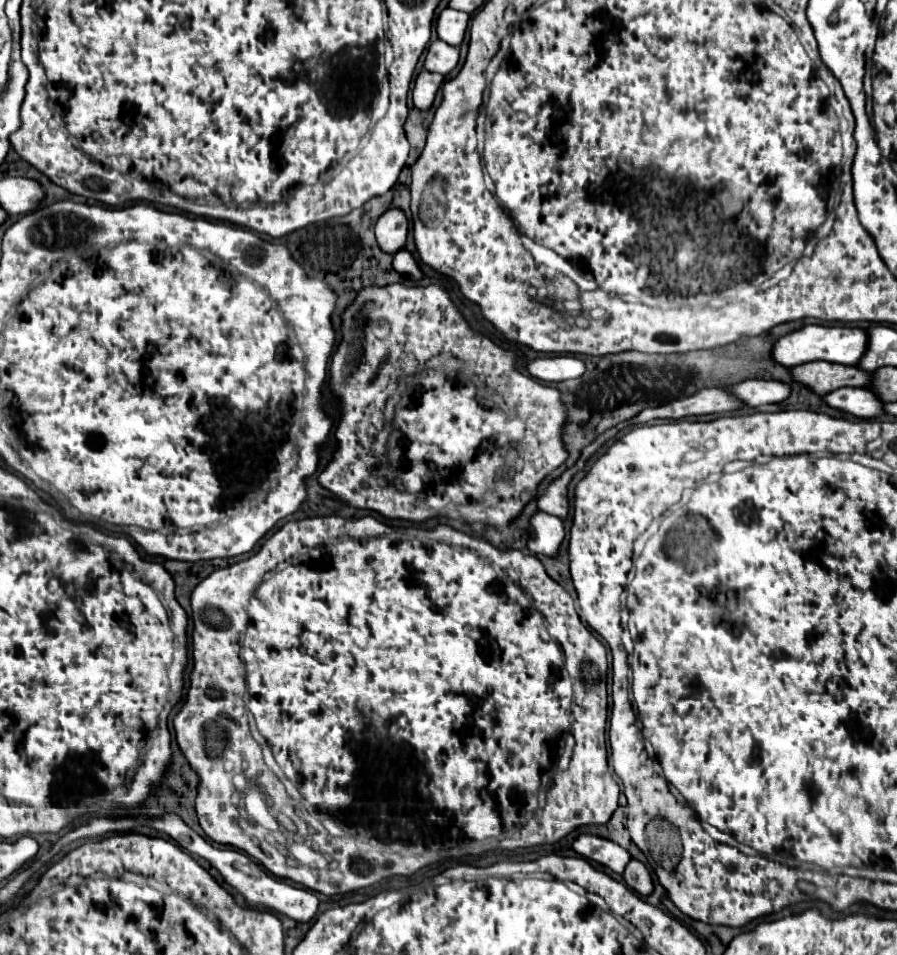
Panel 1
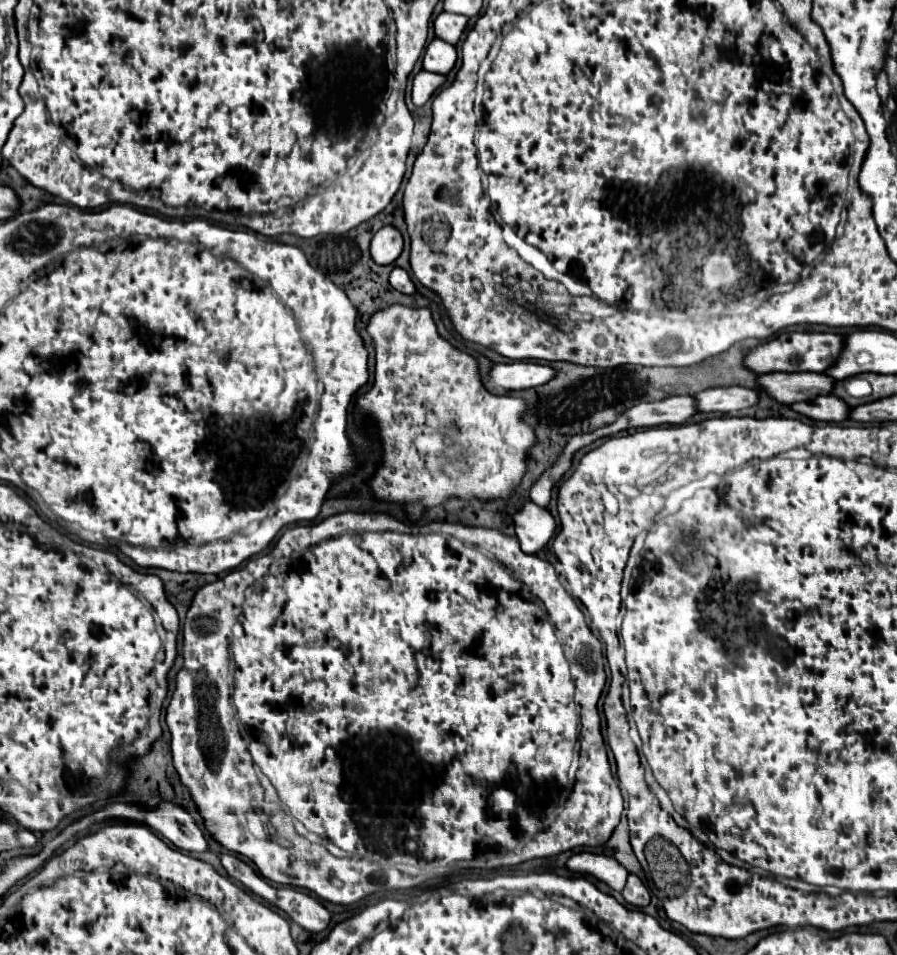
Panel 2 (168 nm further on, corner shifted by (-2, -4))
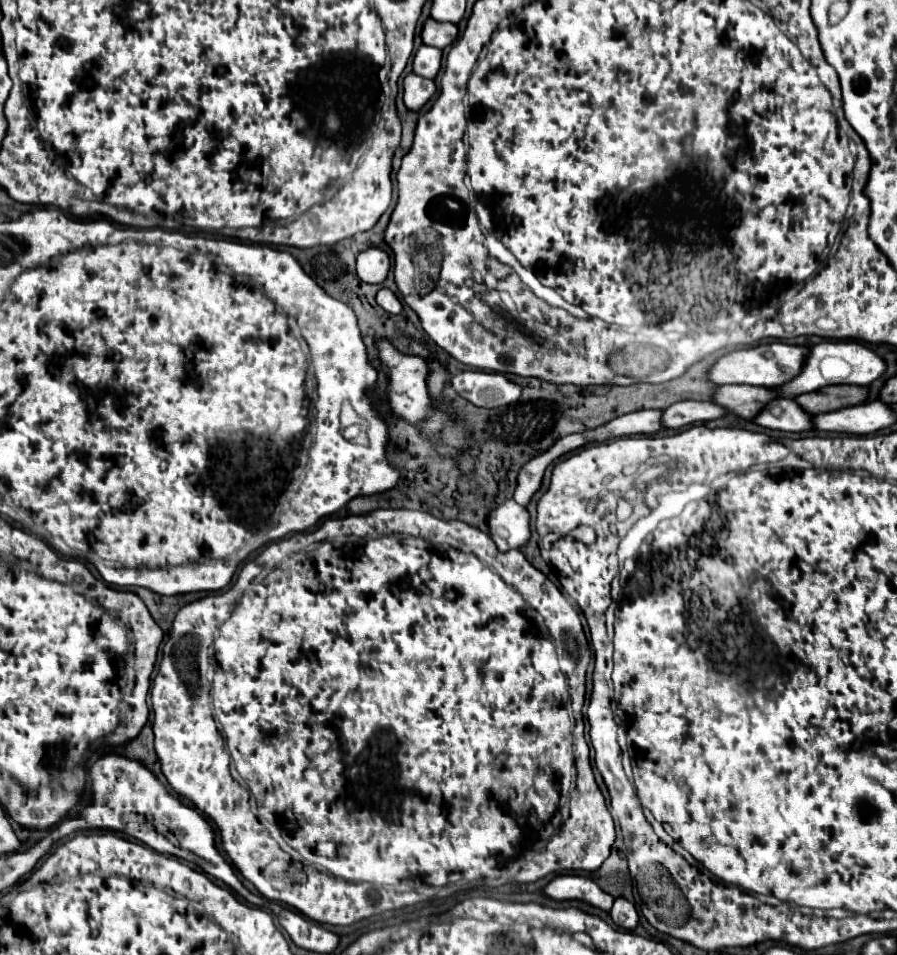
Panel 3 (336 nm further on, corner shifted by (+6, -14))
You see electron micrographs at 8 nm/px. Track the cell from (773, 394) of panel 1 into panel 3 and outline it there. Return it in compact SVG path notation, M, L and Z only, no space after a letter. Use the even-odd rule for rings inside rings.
M679 401L679 403L673 403L671 407L665 409L663 425L669 429L679 429L689 423L703 423L703 421L711 421L711 419L721 419L725 415L727 415L727 409L719 407L715 401Z

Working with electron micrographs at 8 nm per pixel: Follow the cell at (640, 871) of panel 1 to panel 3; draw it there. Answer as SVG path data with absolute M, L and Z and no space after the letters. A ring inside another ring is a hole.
M625 897L615 899L613 909L611 909L611 917L613 917L615 925L619 925L623 929L629 929L629 931L633 931L637 927L637 921L639 921L635 905L631 901L627 901Z

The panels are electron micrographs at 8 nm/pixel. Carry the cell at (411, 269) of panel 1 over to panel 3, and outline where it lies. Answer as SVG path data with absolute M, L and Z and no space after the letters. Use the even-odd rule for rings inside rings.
M387 287L379 289L379 293L377 293L377 303L379 303L387 313L393 313L393 315L401 313L401 309L403 309L401 301L397 299L397 295L395 295L391 289L387 289Z

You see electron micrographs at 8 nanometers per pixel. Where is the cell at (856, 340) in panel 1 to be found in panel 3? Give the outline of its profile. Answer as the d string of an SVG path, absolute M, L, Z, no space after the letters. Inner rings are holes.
M767 343L757 345L749 349L733 351L725 357L721 357L709 371L709 379L717 385L727 383L747 383L747 385L763 385L763 387L779 387L783 383L789 383L799 375L803 369L803 363L807 361L809 347L805 345L787 345L787 343Z

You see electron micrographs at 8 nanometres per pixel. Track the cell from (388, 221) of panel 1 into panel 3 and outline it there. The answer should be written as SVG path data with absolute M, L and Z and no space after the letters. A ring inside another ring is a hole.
M369 247L357 255L357 275L365 283L383 283L389 265L389 255L379 247Z

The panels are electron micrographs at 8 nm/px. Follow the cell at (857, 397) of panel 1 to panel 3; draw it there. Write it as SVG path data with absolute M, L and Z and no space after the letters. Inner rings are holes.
M775 399L771 401L755 419L757 425L767 429L779 429L787 433L803 433L811 431L813 415L807 415L793 399Z

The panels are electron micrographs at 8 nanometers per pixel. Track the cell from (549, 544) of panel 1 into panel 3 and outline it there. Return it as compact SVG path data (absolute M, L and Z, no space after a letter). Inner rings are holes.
M513 499L493 509L487 523L499 551L521 549L531 539L531 515Z

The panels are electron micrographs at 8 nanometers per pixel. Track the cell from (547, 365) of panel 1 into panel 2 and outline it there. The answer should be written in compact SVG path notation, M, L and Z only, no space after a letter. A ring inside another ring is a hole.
M513 361L493 365L489 371L489 381L503 391L523 391L547 383L553 375L555 371L549 365L533 361Z

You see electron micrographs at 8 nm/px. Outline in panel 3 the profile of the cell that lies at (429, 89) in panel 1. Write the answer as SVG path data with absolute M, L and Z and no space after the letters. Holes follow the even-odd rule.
M411 73L403 81L403 91L405 91L407 109L419 111L435 95L437 87L431 79L425 79L425 77L419 77L419 75Z

